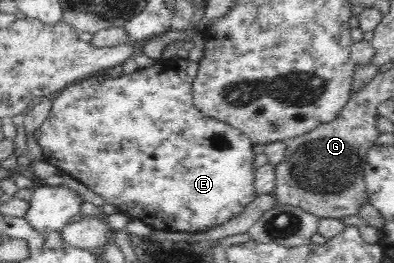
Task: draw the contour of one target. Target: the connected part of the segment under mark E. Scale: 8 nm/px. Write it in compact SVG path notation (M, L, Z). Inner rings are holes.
M173 57L169 59L160 58L154 61L153 65L146 68L139 68L132 73L124 73L116 78L104 79L101 74L92 75L85 80L80 80L74 84L67 85L61 92L53 96L52 107L49 116L44 123L35 131L34 136L43 150L43 159L55 165L62 173L66 173L92 189L94 193L105 199L106 204L118 207L119 212L123 212L130 218L142 220L155 230L179 231L182 233L201 233L217 225L222 225L235 215L242 213L242 210L258 195L254 191L255 169L253 161L252 142L238 129L218 121L216 118L204 115L192 102L193 83L199 69L199 62L188 58Z

